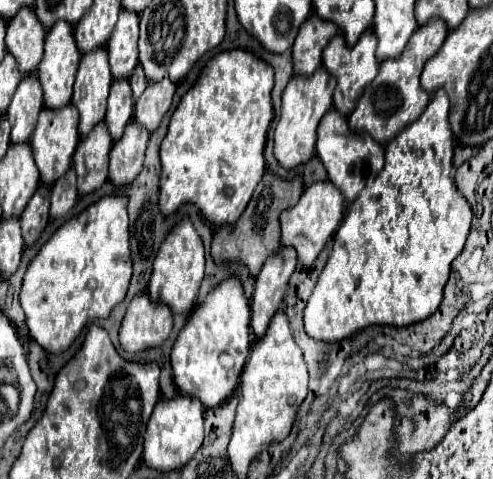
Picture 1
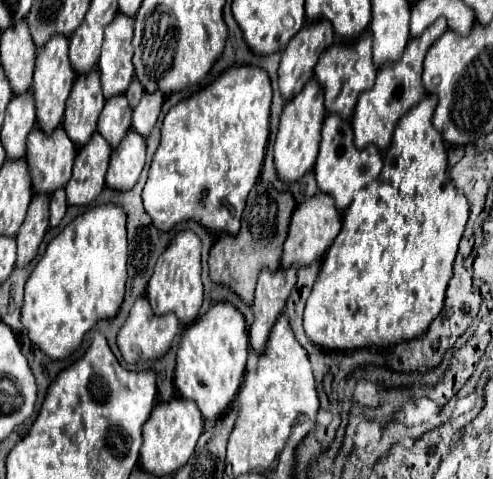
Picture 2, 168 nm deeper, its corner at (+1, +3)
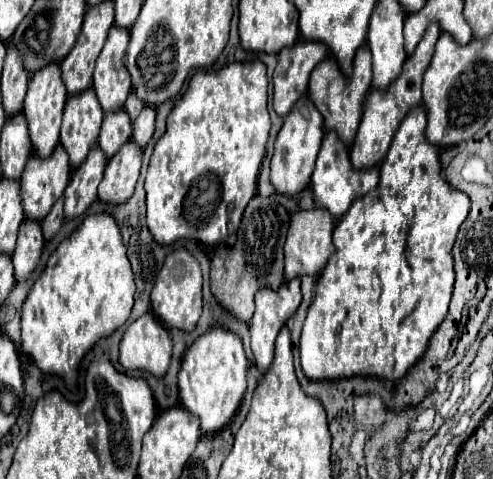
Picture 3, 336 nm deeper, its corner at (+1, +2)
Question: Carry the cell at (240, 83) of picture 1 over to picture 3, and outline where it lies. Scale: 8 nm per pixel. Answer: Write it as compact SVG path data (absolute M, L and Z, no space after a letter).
M263 61L229 63L217 73L201 71L191 77L185 95L167 117L167 131L155 145L145 177L147 227L161 245L169 245L175 239L195 239L203 245L235 241L243 211L257 193L257 175L271 129L267 91L267 67Z

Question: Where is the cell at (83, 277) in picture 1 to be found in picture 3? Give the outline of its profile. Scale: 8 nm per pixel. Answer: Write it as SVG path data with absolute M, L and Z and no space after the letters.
M107 213L89 215L79 229L63 239L51 253L41 277L35 281L25 305L21 307L21 349L33 357L37 367L45 373L61 375L69 389L75 391L77 367L83 355L97 343L97 339L111 335L121 327L131 313L135 295L133 271L123 245L123 235L117 221Z

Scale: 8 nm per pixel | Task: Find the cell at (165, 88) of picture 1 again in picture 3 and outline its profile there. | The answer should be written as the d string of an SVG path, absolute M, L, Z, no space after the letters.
M145 107L141 111L141 115L133 121L133 141L141 147L147 145L147 141L151 139L155 129L155 109L153 107Z

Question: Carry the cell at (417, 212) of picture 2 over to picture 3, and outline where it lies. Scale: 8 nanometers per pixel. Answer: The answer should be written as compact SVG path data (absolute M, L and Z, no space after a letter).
M417 105L405 115L405 119L401 121L401 125L399 125L399 129L393 137L389 153L381 163L381 179L379 179L379 185L377 185L373 197L357 199L349 207L349 211L337 221L337 227L335 227L335 233L333 233L335 253L317 279L315 297L313 297L311 307L309 307L309 313L307 313L307 319L305 319L305 325L303 325L303 333L301 333L301 343L299 343L301 367L303 367L303 371L309 379L341 379L341 377L353 377L353 375L375 375L375 377L385 379L385 381L399 381L407 373L407 369L425 353L425 347L427 347L433 331L439 327L439 323L447 315L447 305L449 305L453 283L455 283L451 249L453 249L453 243L457 239L461 223L467 219L467 215L471 211L471 201L463 191L451 187L445 181L445 177L441 175L439 149L427 141L425 127L427 127L427 111L425 111L423 105Z

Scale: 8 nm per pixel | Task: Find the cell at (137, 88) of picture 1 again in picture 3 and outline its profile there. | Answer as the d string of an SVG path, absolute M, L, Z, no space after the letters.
M129 93L129 97L127 97L127 103L125 103L125 111L129 113L129 117L131 119L137 119L137 115L141 113L141 109L143 109L145 105L143 105L143 101L139 99L139 97L135 97L135 93Z

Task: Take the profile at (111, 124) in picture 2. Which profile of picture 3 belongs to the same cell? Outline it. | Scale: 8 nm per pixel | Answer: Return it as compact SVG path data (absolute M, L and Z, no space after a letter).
M125 109L109 111L103 117L103 127L99 135L99 145L105 151L107 159L111 159L125 141L131 139L131 119Z

